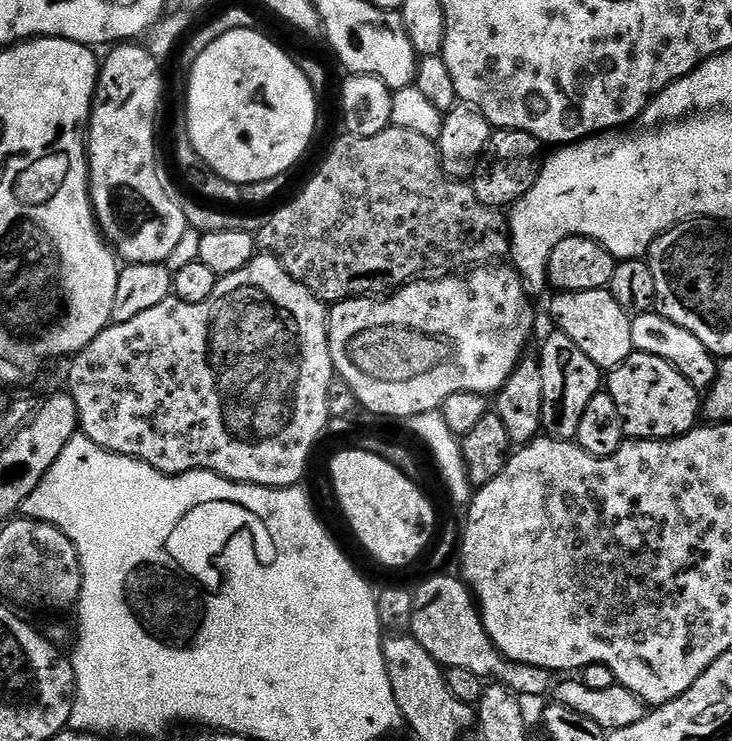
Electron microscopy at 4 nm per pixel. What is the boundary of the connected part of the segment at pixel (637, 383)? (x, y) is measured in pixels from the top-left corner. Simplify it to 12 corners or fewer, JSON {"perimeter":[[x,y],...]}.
{"perimeter":[[633,351],[607,373],[625,437],[697,427],[702,396],[670,362]]}

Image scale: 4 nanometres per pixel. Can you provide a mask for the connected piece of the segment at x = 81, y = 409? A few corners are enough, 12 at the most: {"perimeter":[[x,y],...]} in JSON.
{"perimeter":[[271,254],[71,357],[79,431],[290,488],[329,305]]}

